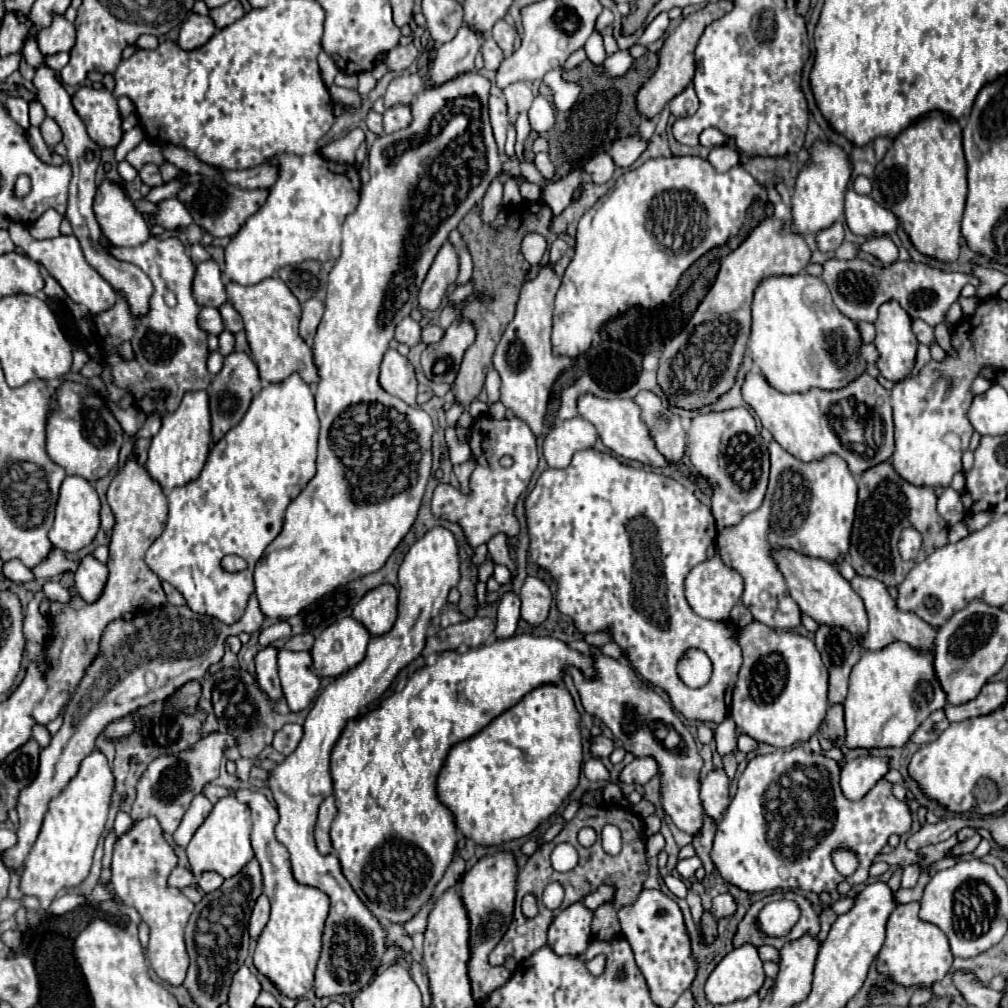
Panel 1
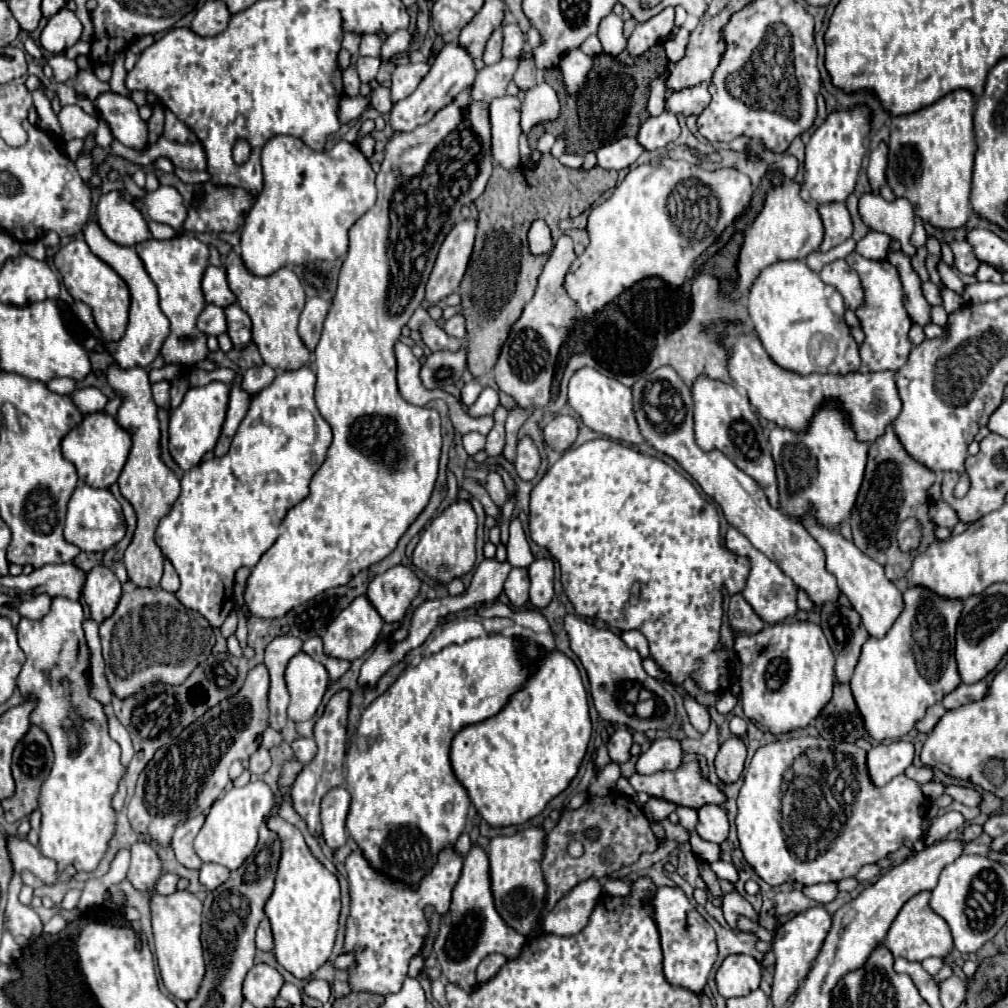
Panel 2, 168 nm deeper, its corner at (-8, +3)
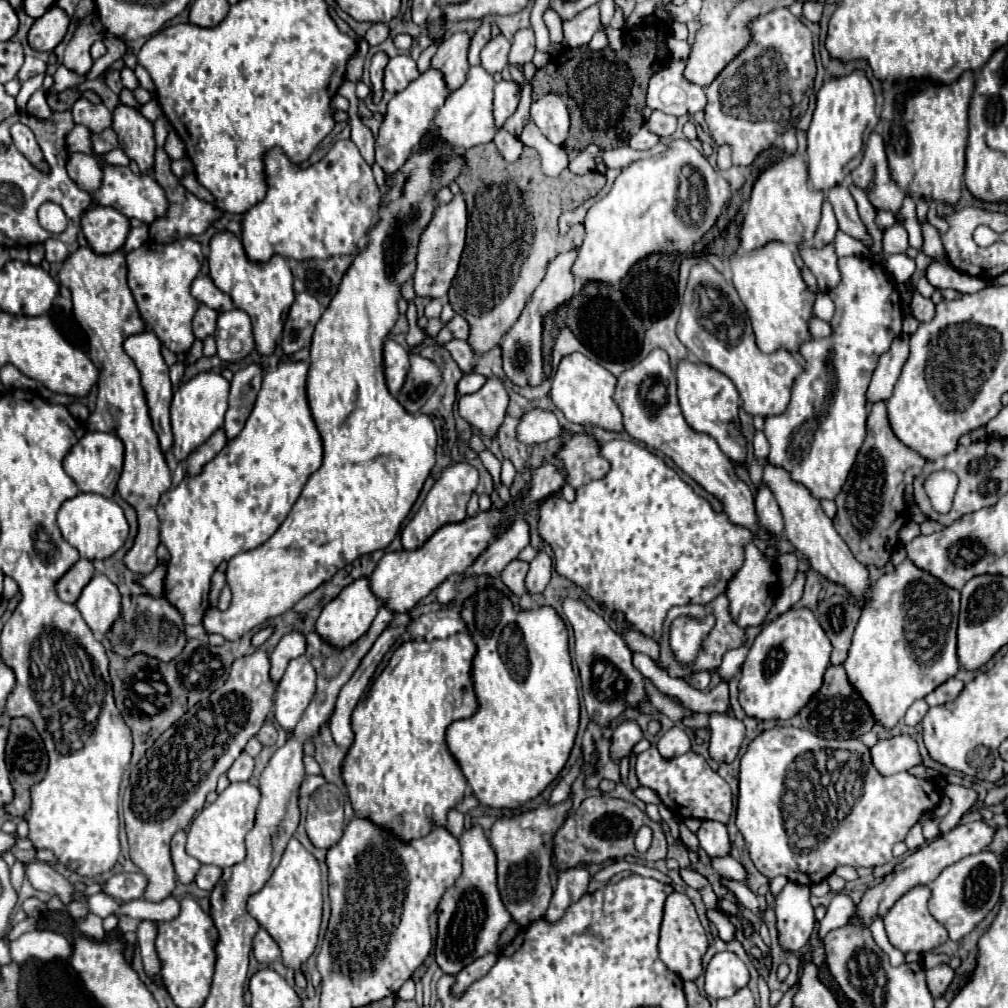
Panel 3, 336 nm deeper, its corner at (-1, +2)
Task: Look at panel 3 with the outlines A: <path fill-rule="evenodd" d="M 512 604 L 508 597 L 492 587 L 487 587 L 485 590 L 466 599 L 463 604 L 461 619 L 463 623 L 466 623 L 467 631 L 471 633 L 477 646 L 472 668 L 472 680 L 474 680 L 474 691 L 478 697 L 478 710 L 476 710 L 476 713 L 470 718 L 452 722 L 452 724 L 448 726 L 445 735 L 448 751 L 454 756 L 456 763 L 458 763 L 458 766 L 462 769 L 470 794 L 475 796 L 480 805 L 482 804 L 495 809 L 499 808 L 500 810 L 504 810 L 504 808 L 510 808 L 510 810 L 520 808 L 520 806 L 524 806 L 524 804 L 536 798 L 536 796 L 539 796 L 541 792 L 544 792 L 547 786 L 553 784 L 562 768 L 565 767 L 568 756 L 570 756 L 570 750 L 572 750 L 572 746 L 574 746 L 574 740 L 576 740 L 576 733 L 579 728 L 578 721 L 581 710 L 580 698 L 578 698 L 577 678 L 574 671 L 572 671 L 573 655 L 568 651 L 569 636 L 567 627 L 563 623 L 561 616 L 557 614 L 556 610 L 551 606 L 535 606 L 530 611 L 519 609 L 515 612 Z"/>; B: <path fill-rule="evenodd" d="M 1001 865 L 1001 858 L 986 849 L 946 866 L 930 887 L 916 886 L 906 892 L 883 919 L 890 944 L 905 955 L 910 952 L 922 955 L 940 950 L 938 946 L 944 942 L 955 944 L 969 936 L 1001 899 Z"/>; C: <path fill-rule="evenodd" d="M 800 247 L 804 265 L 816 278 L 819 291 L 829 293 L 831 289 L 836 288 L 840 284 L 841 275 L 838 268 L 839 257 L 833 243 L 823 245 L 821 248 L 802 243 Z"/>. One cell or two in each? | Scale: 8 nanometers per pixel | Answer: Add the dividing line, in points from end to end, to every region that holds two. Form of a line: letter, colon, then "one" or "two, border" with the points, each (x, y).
A: one
B: two, border (929, 887), (930, 896), (926, 902), (927, 910), (943, 927), (949, 941)
C: one

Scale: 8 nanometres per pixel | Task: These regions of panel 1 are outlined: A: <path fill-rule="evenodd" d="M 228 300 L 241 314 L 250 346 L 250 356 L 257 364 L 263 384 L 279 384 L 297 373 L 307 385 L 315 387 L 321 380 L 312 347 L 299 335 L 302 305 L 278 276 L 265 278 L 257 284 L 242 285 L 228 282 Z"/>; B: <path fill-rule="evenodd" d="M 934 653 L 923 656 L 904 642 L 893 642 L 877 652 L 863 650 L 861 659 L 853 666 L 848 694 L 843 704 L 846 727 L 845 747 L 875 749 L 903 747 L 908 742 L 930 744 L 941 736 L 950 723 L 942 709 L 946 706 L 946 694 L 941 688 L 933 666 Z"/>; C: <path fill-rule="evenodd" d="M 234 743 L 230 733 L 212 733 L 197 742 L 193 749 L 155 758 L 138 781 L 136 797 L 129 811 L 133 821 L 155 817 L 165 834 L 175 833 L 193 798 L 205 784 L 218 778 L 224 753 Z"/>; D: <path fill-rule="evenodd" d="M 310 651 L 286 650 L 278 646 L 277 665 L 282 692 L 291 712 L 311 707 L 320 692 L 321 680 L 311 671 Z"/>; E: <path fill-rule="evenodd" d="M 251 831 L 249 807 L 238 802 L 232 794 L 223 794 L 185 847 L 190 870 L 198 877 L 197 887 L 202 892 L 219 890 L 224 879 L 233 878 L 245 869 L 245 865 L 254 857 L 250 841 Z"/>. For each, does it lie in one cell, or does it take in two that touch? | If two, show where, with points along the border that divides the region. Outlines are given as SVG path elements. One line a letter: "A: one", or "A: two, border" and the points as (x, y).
A: one
B: two, border (941, 709), (933, 711), (914, 730), (910, 736), (910, 741)
C: one
D: one
E: two, border (197, 876), (204, 871), (211, 870), (216, 871), (223, 879)

